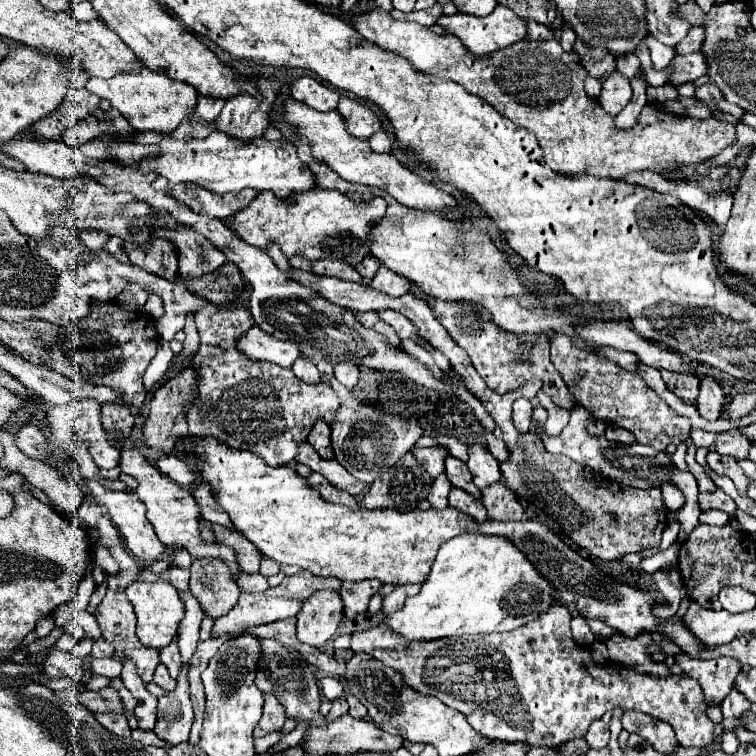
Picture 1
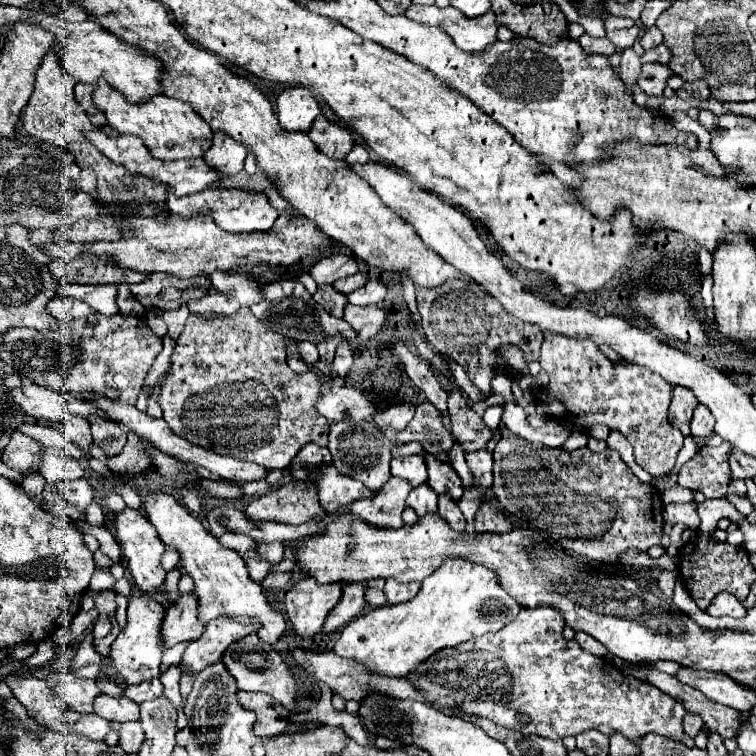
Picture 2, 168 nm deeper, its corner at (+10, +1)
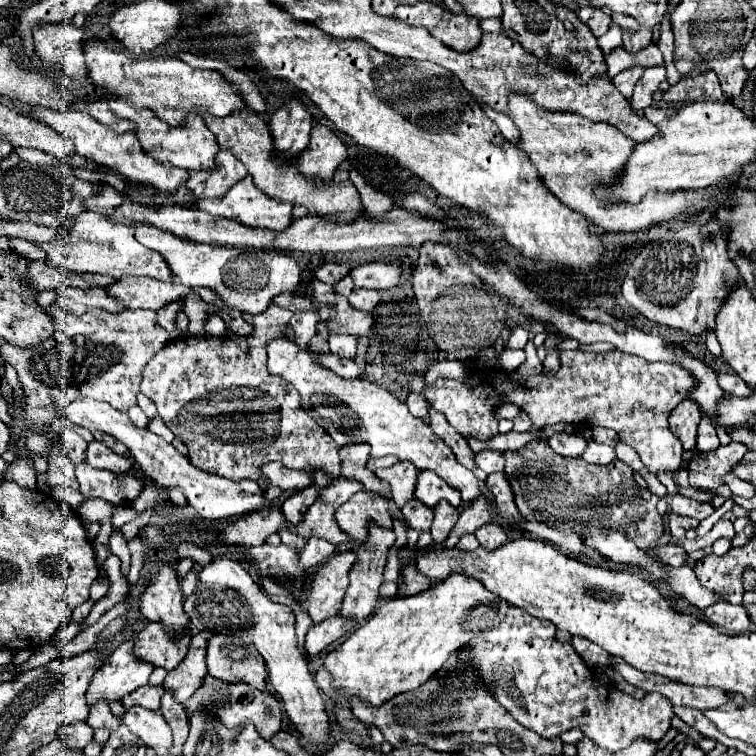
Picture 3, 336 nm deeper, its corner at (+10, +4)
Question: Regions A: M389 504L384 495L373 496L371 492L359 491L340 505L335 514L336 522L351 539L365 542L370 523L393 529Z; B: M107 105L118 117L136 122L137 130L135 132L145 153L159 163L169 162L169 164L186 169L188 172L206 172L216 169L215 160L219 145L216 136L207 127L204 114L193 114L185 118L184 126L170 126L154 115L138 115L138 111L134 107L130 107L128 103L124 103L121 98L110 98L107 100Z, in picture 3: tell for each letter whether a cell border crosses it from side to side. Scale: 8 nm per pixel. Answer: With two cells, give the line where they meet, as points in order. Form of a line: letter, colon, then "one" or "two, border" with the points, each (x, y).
A: one
B: one

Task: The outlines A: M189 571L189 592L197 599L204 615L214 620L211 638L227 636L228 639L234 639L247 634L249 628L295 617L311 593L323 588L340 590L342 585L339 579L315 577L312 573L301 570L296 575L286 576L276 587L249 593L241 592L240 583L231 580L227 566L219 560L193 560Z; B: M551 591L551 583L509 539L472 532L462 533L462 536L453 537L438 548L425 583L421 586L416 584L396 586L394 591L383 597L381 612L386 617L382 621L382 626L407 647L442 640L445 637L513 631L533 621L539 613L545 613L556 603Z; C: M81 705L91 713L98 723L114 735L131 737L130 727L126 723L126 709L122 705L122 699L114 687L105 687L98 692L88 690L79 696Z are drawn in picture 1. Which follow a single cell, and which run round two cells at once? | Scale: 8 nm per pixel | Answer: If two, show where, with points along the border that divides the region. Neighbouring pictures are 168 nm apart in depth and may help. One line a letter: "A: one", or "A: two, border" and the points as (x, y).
A: two, border (241, 592), (233, 607), (224, 615), (214, 620)
B: two, border (421, 586), (415, 594), (410, 595), (404, 601), (404, 604), (399, 609), (386, 616)
C: two, border (95, 714), (107, 711), (123, 714)

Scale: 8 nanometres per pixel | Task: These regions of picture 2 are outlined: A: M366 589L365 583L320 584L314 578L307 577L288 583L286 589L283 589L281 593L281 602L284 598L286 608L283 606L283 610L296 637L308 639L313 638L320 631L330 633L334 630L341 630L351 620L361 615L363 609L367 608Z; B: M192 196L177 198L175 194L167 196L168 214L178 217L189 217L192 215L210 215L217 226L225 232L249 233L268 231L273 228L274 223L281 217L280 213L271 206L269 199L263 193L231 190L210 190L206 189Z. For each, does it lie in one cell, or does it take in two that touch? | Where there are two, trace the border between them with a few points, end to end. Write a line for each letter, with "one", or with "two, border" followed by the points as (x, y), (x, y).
A: two, border (341, 583), (339, 600), (327, 614), (323, 622), (323, 630)
B: one

